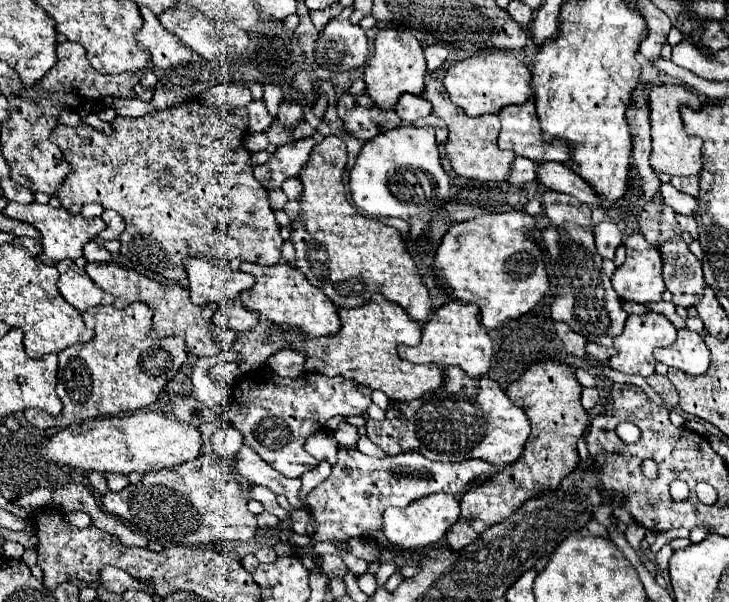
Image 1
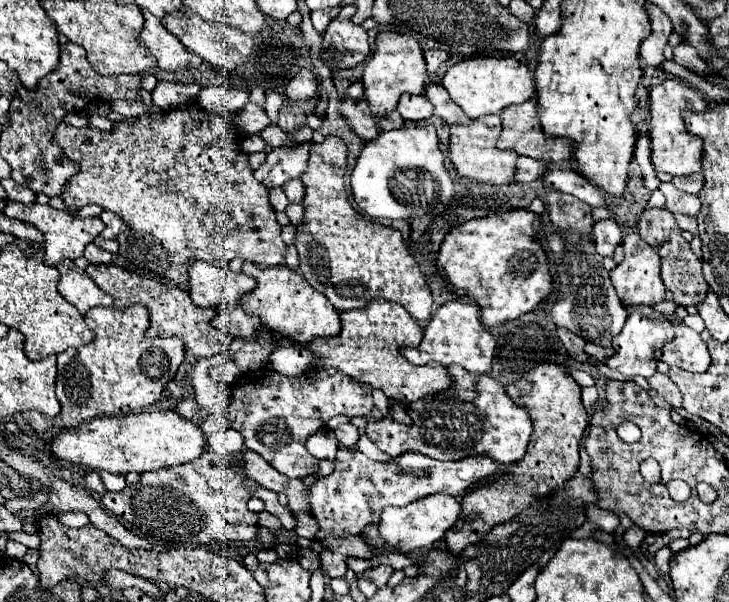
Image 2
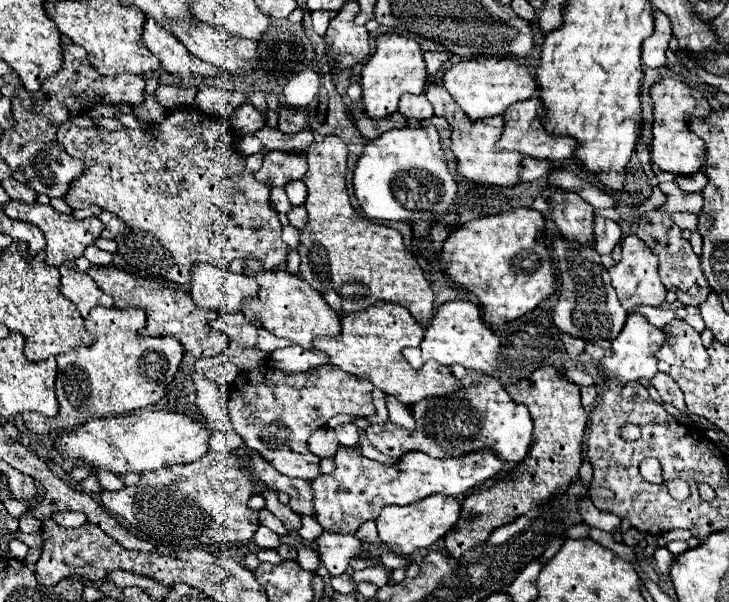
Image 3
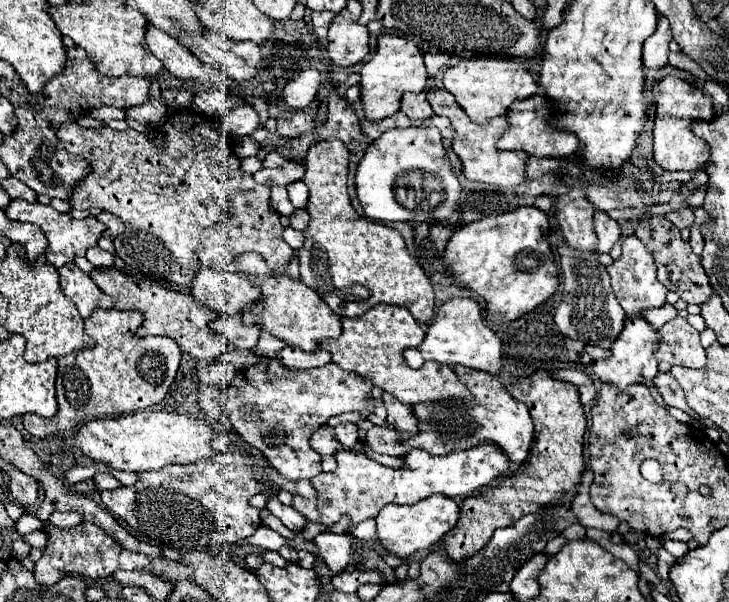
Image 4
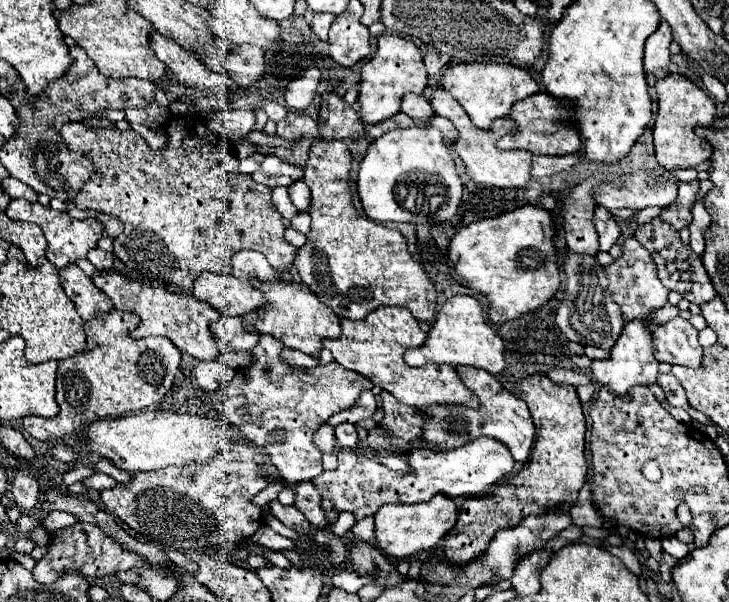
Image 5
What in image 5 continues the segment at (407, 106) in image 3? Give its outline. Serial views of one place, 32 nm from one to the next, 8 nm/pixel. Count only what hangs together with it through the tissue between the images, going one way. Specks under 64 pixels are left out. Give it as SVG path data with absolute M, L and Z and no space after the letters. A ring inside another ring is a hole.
M404 94L400 110L416 122L426 122L434 116L434 110L424 94Z

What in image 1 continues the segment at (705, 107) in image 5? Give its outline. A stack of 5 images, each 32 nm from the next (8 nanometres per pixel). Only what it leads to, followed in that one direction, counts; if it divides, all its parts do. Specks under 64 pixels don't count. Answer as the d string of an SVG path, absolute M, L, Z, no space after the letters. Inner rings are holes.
M658 84L650 90L650 122L652 122L652 154L650 166L654 172L664 172L670 176L692 176L702 172L702 140L698 136L688 136L684 132L680 106L692 106L698 110L702 106L700 98L686 86Z

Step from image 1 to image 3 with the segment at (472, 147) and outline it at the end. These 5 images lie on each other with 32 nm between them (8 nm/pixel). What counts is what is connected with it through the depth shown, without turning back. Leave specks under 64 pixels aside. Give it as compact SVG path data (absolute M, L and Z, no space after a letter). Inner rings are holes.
M430 84L426 90L426 98L434 106L434 114L442 116L452 126L452 156L458 164L458 174L480 184L494 184L494 186L516 186L520 180L520 164L518 164L518 152L508 150L496 150L496 140L502 134L504 122L500 116L490 116L484 120L470 120L464 116L462 108L452 100L452 96L446 92L444 86Z

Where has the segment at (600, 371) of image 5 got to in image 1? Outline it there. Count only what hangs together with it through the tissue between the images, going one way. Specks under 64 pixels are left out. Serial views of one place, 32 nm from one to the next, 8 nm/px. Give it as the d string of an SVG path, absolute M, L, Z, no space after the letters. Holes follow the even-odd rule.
M648 310L638 316L628 316L624 332L614 340L614 348L618 350L618 354L610 358L610 366L624 374L638 374L646 378L654 374L654 364L656 364L652 356L654 348L662 348L664 344L672 344L674 340L676 340L676 328L664 314Z

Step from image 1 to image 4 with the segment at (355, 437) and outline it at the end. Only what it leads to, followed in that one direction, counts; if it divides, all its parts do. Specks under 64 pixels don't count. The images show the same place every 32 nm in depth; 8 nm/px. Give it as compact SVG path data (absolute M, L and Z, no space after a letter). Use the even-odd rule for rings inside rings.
M338 424L336 428L336 438L344 448L356 448L360 438L358 438L358 426L356 424Z

